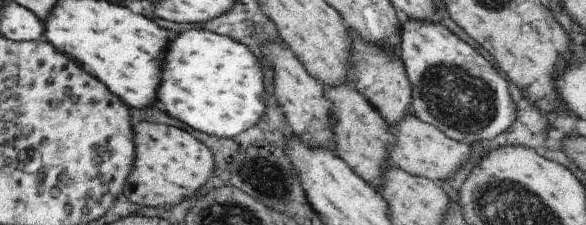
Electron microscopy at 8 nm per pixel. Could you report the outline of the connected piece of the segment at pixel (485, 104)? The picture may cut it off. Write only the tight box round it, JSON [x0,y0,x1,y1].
[397,17,515,145]

